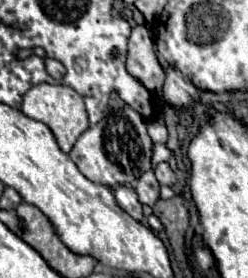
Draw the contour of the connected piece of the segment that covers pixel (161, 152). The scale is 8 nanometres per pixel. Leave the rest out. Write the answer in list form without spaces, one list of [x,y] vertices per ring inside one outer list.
[[[155,144],[152,156],[152,169],[163,160],[169,160],[172,152],[167,148],[166,144]]]

